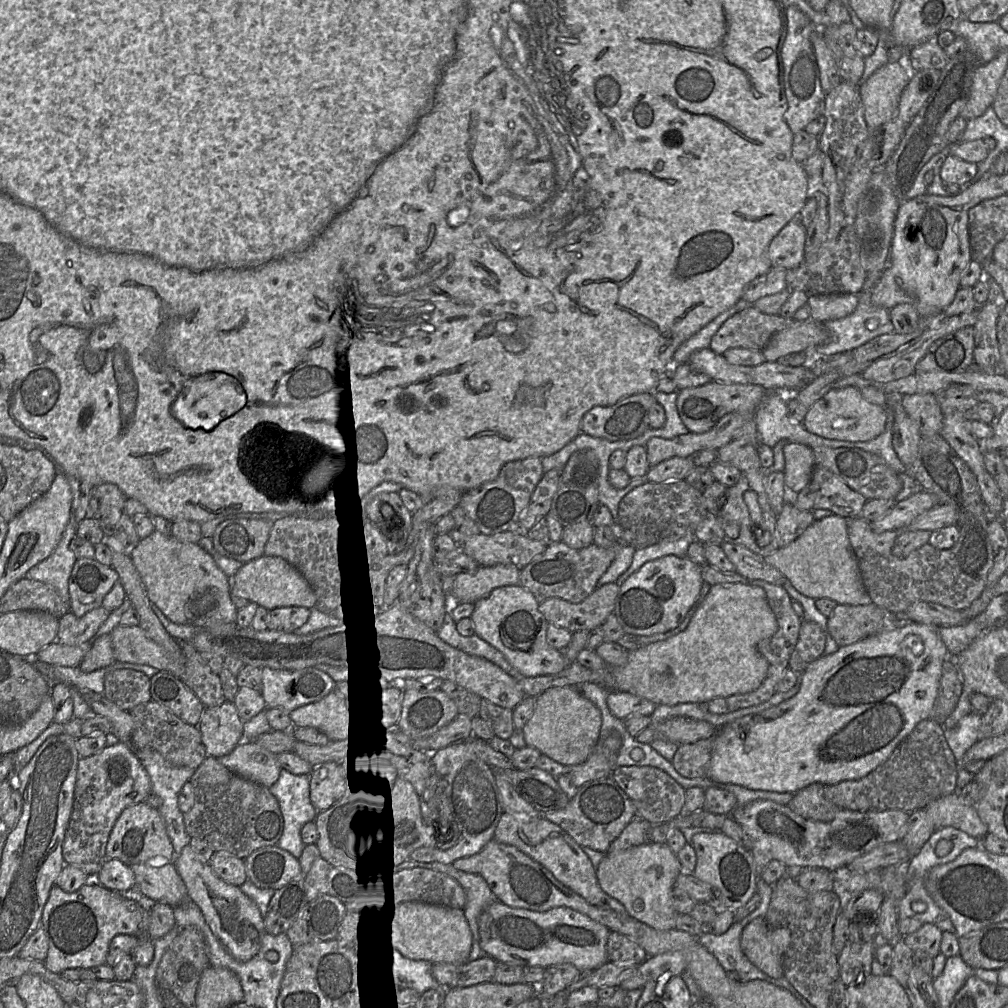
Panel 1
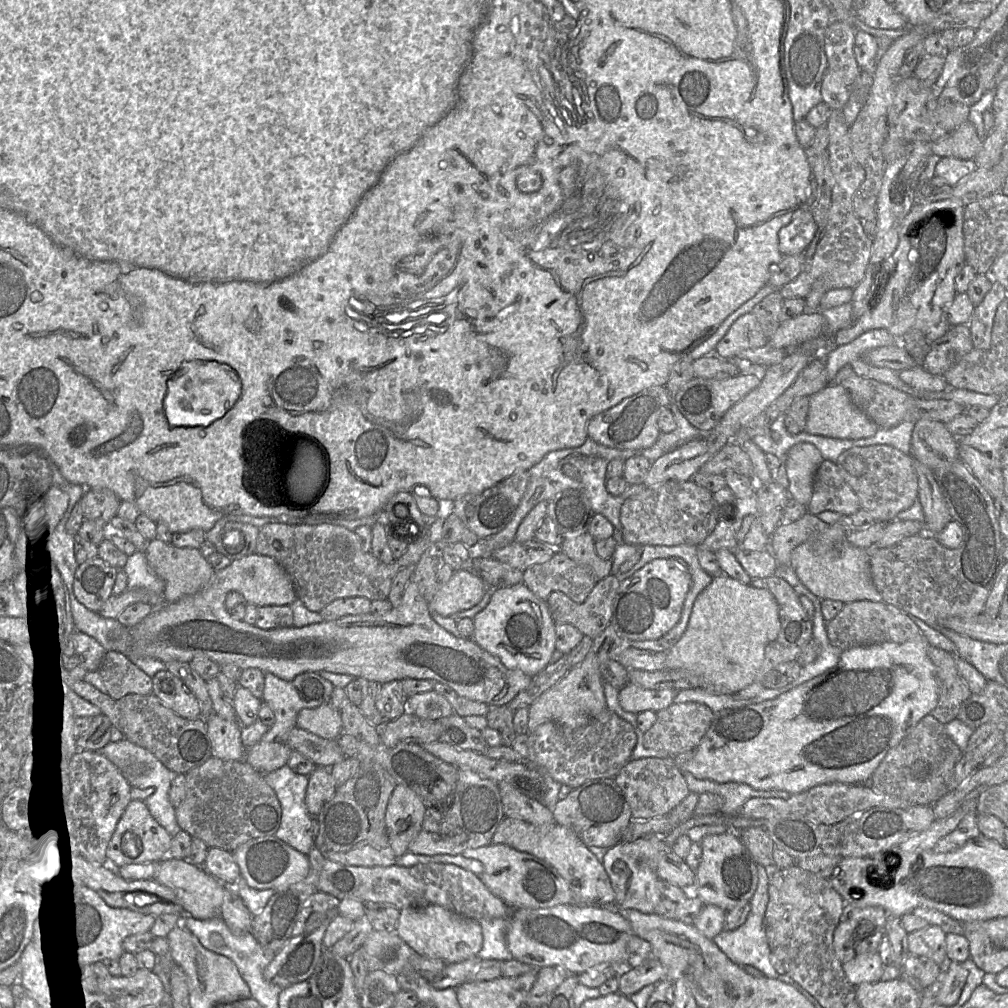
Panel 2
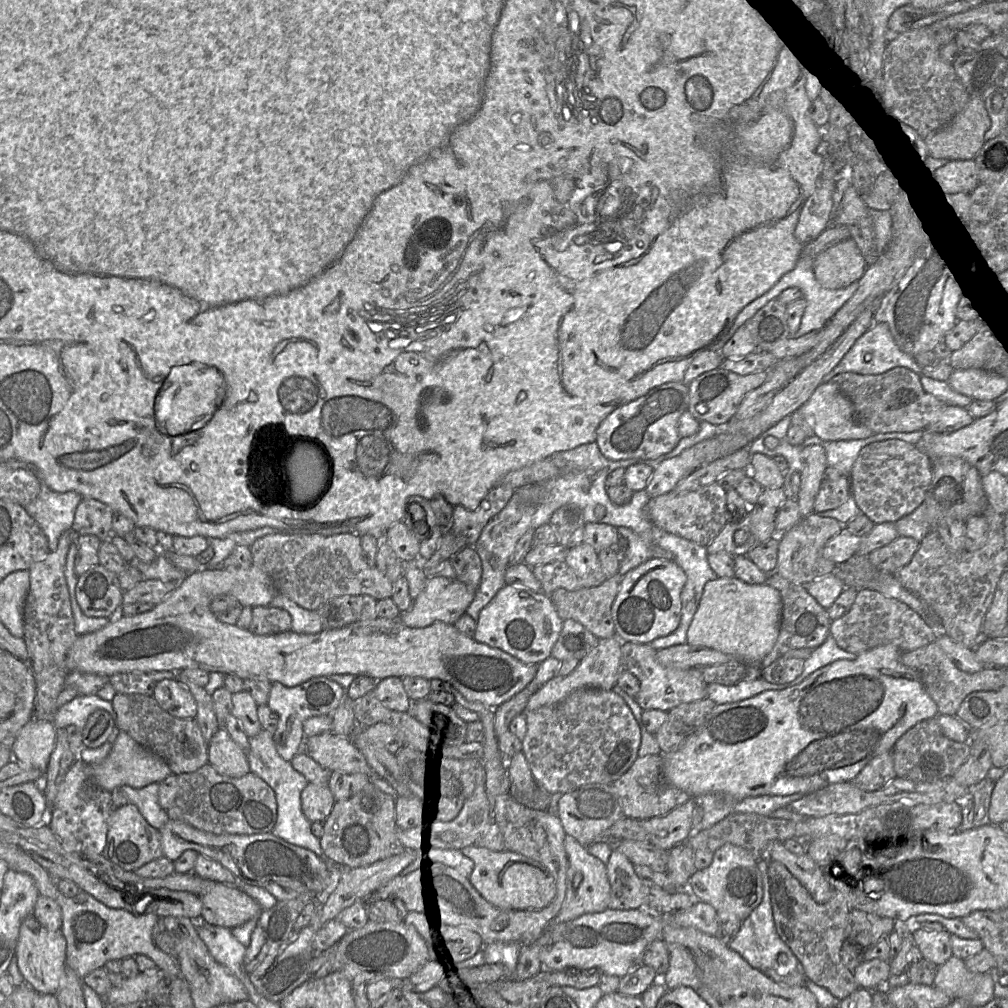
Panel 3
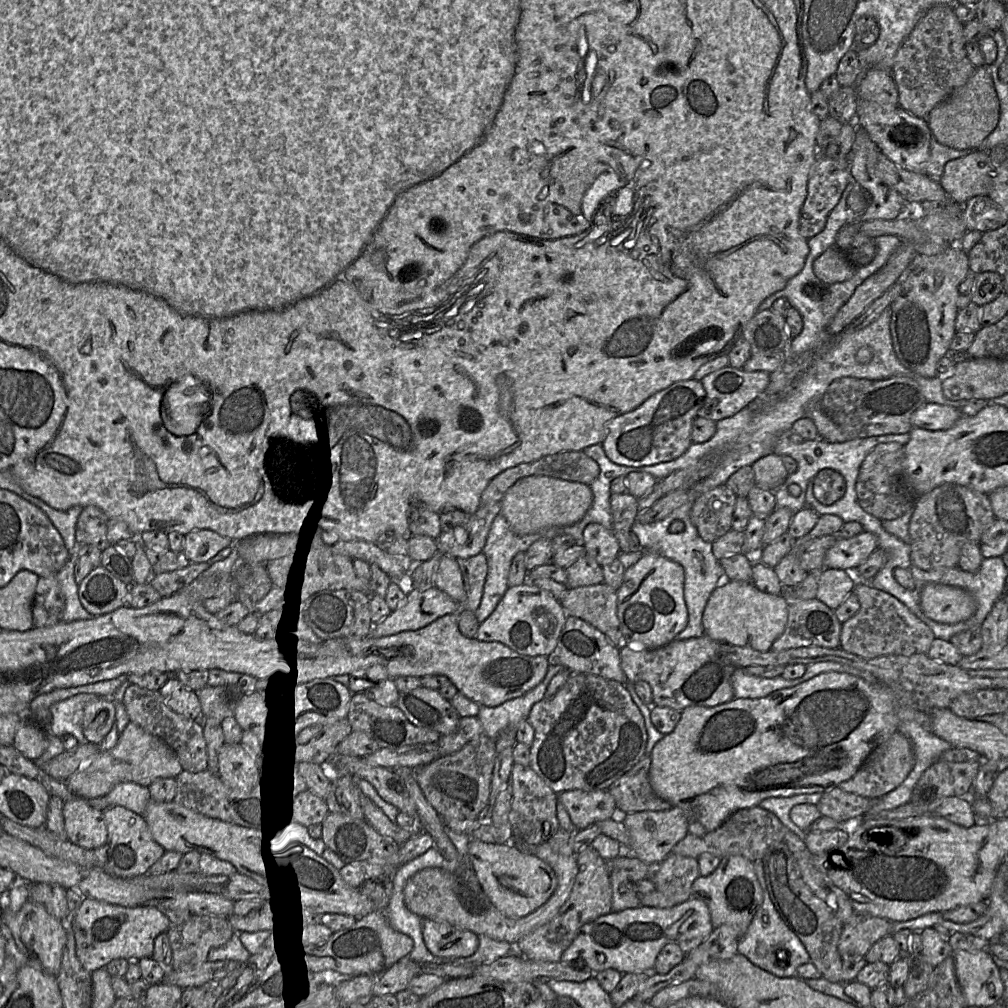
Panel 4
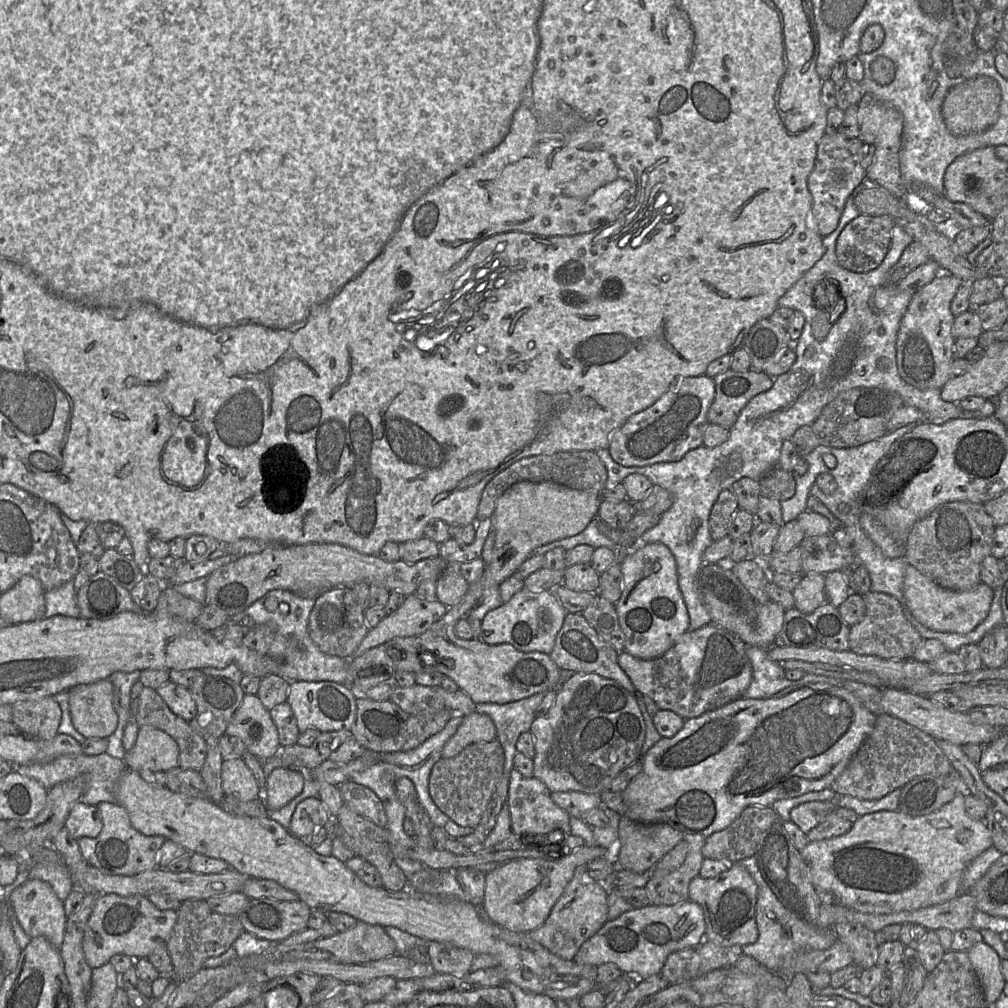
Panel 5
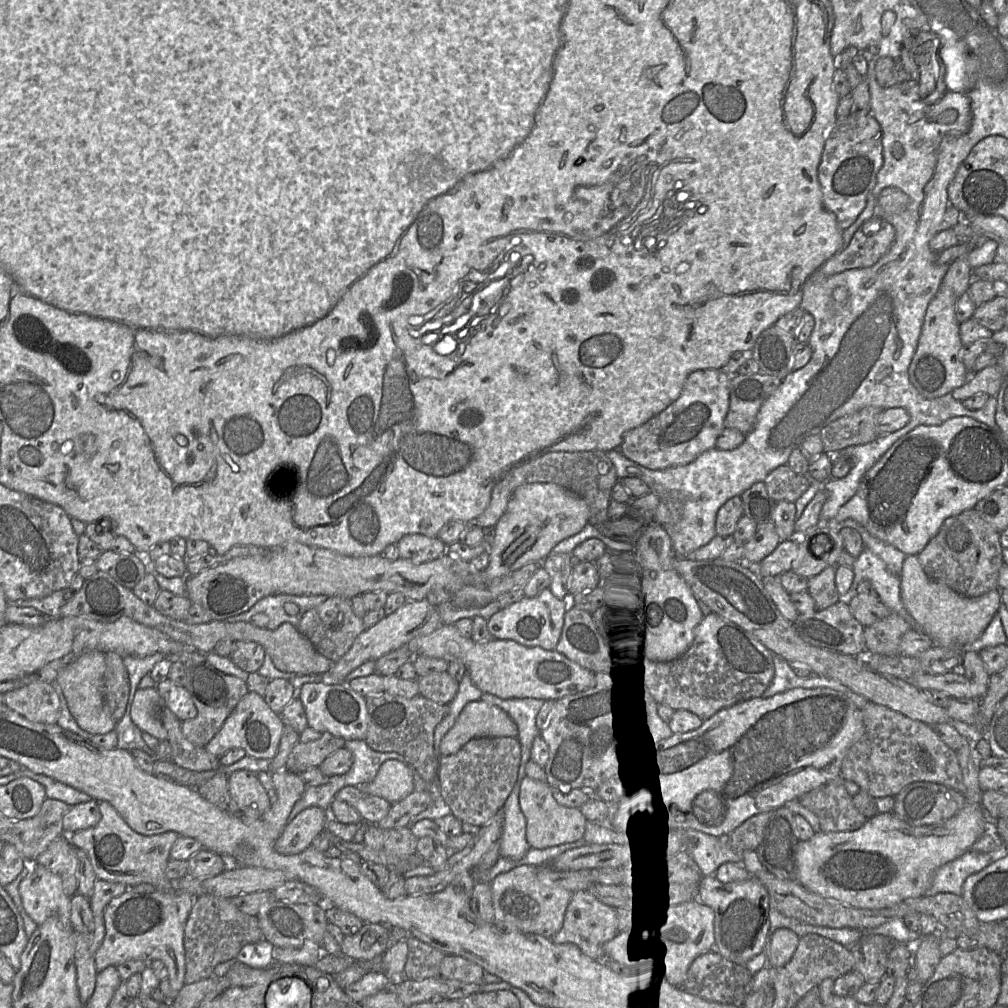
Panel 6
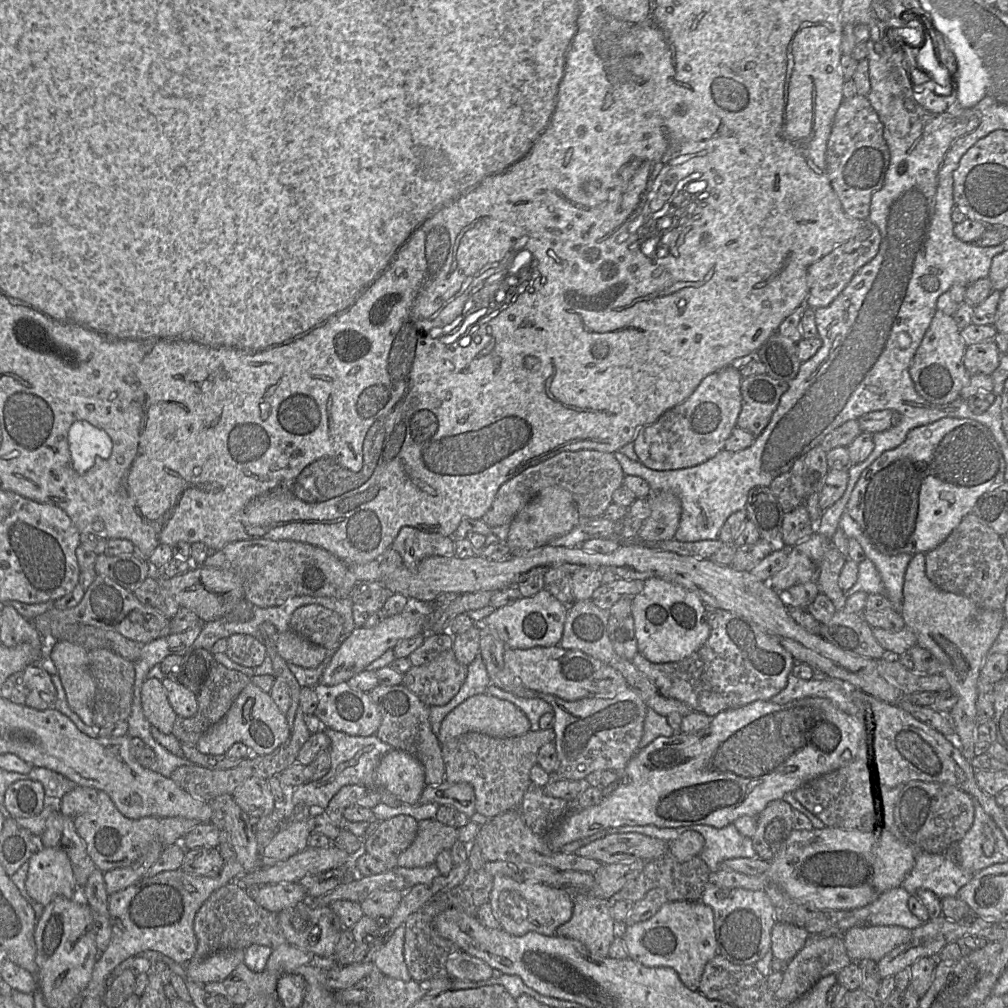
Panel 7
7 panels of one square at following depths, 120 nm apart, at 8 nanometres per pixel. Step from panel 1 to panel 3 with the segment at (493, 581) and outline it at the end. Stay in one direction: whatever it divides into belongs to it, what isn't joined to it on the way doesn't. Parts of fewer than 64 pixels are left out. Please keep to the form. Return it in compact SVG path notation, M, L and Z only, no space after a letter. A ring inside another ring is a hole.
M432 577L399 619L411 628L424 628L434 622L454 624L475 598L476 591L457 578Z

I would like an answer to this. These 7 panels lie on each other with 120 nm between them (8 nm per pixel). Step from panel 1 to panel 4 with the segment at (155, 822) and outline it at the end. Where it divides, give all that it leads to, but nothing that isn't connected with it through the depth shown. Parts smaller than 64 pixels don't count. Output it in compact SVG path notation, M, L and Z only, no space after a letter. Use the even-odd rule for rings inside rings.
M110 806L103 811L107 842L94 849L98 864L108 873L122 878L147 874L150 866L165 852L152 837L143 816L122 806Z

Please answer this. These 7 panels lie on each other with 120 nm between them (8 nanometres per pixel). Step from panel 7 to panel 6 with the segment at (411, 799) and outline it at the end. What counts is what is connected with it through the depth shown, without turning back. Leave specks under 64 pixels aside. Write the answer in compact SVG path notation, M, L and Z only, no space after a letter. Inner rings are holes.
M395 759L386 760L371 782L356 786L393 804L414 791L414 770L404 762Z

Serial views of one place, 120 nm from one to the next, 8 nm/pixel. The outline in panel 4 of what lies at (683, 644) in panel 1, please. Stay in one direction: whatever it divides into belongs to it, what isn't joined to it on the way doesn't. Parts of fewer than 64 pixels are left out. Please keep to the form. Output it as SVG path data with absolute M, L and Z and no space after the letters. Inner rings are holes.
M724 580L711 593L702 616L704 634L721 644L769 651L784 632L788 619L783 595L761 592L752 583Z

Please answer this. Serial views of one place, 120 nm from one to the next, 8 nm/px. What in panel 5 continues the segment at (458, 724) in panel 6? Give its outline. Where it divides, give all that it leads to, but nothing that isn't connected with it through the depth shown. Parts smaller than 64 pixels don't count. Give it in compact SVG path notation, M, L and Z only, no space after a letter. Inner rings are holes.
M474 711L463 718L454 735L444 745L442 757L451 758L472 743L496 739L495 724L488 715Z

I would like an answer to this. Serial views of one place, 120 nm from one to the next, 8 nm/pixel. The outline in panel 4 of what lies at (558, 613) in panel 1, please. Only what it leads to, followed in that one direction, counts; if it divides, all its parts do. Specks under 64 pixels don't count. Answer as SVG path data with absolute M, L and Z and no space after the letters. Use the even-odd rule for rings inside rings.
M605 583L570 588L566 590L564 597L559 602L567 615L575 616L589 623L602 632L614 646L620 648L623 645L623 634L617 616L617 589Z

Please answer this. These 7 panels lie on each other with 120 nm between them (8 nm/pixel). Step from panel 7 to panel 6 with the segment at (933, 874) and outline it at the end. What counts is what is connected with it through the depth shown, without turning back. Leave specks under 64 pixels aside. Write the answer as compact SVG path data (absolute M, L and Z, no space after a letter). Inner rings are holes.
M969 850L963 853L961 856L957 857L956 859L942 865L939 867L935 873L933 882L929 889L925 892L925 896L935 895L937 893L946 892L946 893L954 893L956 895L962 895L963 884L968 876L975 874L988 865L993 861L997 860L998 858L1006 855L1007 853L980 853L976 851Z

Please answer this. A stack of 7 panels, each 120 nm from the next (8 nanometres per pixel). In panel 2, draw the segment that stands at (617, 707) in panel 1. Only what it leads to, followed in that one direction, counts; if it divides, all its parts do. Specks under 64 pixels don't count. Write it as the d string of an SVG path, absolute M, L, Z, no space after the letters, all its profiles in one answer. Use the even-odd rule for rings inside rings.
M628 683L619 690L619 705L626 712L639 714L645 711L658 712L667 709L674 703L678 691L664 688L650 690Z

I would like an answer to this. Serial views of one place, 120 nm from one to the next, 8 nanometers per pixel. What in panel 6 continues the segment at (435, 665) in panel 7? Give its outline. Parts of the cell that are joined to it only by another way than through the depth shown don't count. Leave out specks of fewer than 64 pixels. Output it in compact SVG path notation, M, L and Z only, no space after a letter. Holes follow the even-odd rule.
M447 671L418 676L419 694L439 704L449 704L456 696L459 682Z

